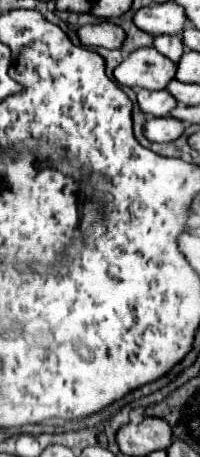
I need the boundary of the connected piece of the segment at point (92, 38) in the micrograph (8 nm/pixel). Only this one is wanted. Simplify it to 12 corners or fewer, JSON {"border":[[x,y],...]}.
{"border":[[112,23],[84,25],[82,45],[120,49],[126,33]]}

